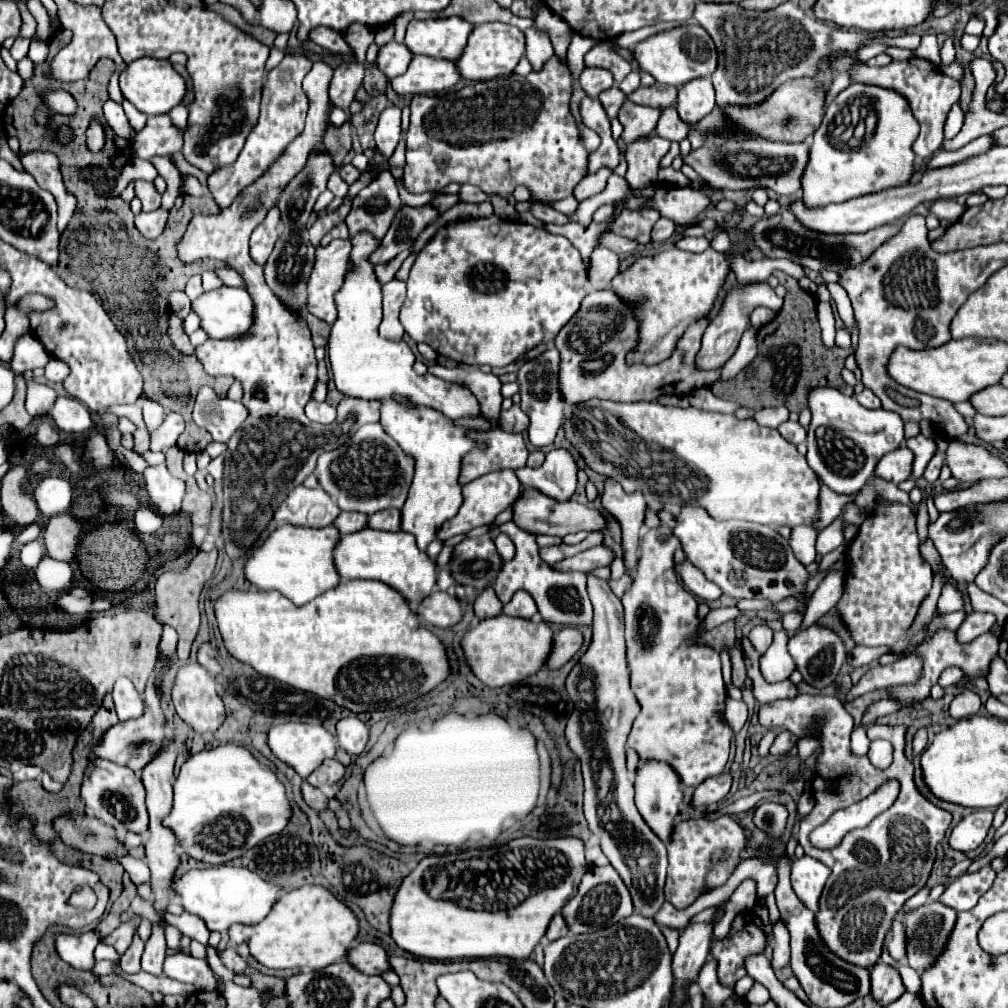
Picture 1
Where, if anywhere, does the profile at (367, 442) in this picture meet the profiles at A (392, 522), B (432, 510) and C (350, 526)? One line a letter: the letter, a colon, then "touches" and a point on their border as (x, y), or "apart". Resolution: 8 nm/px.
A: touches (385, 509)
B: touches (403, 454)
C: touches (357, 511)

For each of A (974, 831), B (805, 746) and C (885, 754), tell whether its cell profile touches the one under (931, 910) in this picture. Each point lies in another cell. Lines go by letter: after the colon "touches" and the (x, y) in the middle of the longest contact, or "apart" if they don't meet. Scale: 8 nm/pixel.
A: apart
B: apart
C: apart

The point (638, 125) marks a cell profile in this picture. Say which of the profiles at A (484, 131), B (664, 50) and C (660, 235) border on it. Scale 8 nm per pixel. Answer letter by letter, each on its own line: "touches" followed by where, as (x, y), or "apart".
A: apart
B: apart
C: apart

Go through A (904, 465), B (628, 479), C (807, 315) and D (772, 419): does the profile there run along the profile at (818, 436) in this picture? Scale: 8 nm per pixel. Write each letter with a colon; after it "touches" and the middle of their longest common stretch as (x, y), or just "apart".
A: touches (885, 455)
B: touches (811, 467)
C: touches (824, 385)
D: apart

